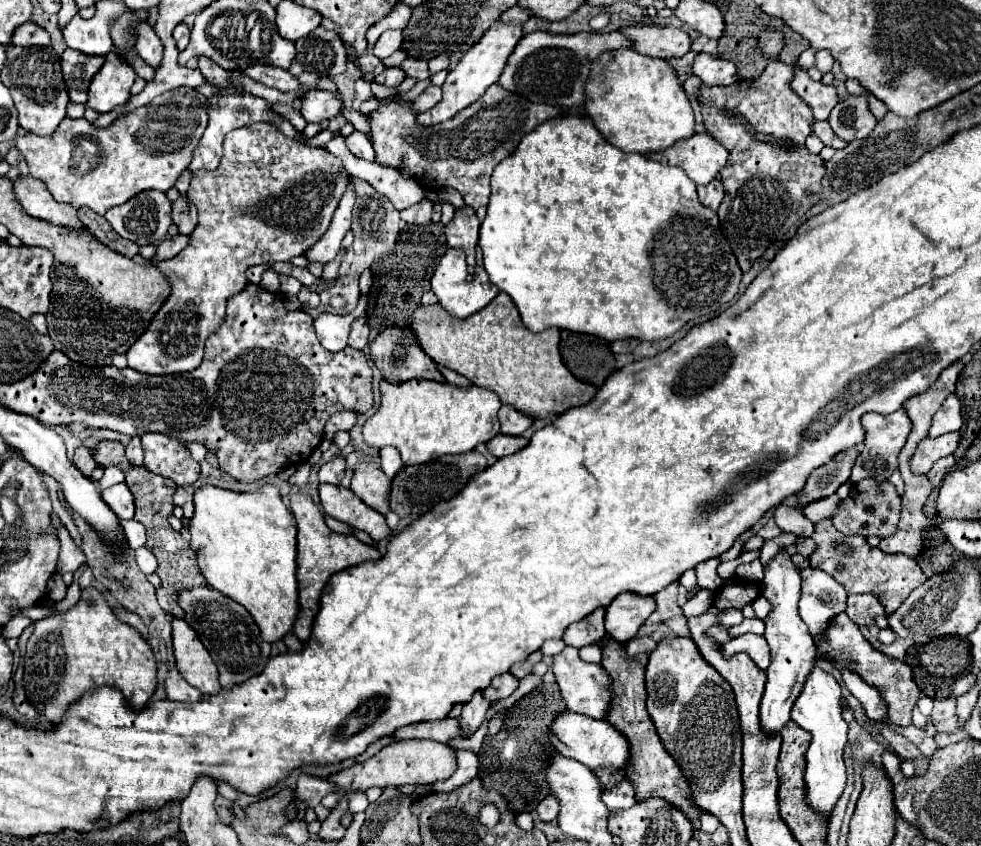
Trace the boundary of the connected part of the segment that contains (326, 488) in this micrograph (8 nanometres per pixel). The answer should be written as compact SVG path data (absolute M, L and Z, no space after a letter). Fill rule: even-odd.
M320 484L320 502L326 514L352 528L368 532L374 542L390 536L390 528L386 526L384 516L380 512L372 512L372 508L354 496L350 488Z

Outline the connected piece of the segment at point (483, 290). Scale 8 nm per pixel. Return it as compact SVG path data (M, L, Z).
M448 250L438 266L436 266L436 272L432 276L432 290L436 292L438 296L438 302L456 318L468 318L472 316L474 312L482 310L496 294L498 294L498 288L488 280L486 276L486 270L482 266L474 266L470 268L466 264L466 254L464 250Z

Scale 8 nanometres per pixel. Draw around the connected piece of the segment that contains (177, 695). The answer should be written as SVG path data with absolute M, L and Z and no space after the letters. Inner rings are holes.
M176 666L168 668L166 694L168 694L168 700L176 700L176 702L198 702L202 698L202 694L180 676Z

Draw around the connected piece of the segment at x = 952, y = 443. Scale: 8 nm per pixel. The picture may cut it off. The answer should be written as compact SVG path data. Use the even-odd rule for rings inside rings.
M958 432L944 434L938 438L924 438L910 458L912 472L914 474L926 474L936 460L940 460L942 456L948 456L956 450L958 440L960 440Z

